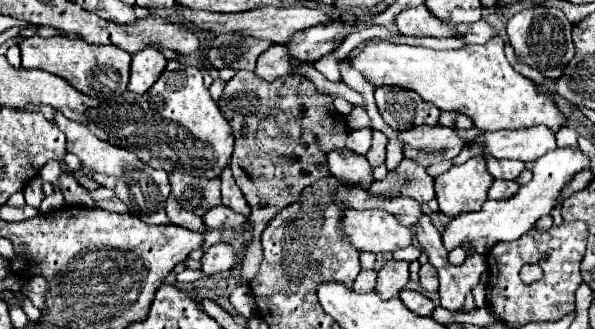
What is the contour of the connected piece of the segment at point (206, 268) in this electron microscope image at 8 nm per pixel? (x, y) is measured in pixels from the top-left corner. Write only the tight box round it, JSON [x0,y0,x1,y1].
[201,243,235,277]

